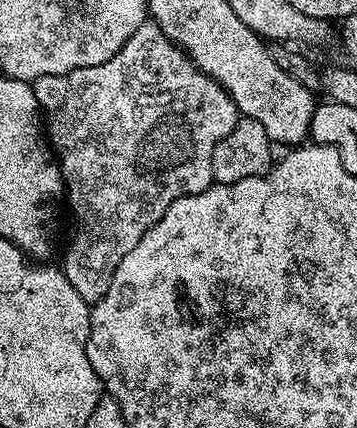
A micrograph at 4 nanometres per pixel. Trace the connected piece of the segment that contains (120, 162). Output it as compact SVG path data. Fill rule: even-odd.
M151 20L144 21L138 28L138 32L134 32L134 36L130 36L122 44L122 48L118 48L118 52L114 56L110 56L110 60L106 60L106 64L94 64L90 68L78 68L74 72L65 74L42 76L35 82L34 89L40 105L42 122L46 127L47 141L60 163L60 171L64 177L66 206L67 209L68 206L72 209L72 222L76 225L72 230L72 239L69 240L68 247L64 250L62 269L66 280L70 280L70 284L78 292L78 296L82 296L82 300L86 300L90 304L95 304L98 300L102 300L102 296L106 296L106 288L110 288L110 280L114 276L122 256L126 256L126 252L130 252L130 248L134 248L134 244L138 244L138 240L142 240L142 236L146 236L150 227L158 224L158 220L162 220L166 208L170 208L170 204L174 204L174 200L178 200L182 196L194 196L213 185L212 152L218 144L218 140L228 136L236 127L238 111L231 96L213 78L200 73L196 65L188 59L188 55L175 42L171 42Z

